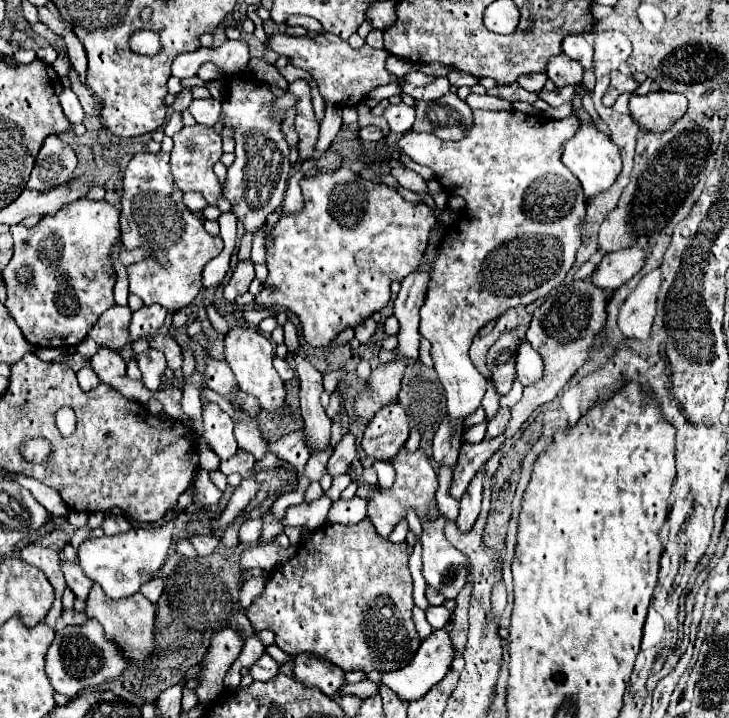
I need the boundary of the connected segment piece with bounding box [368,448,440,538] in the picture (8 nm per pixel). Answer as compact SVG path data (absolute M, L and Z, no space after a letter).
M406 448L400 450L400 454L396 454L392 466L396 468L396 482L388 492L382 490L374 490L374 494L368 498L368 520L376 526L378 534L388 538L394 530L394 526L406 518L406 508L414 508L414 510L424 510L426 518L438 518L440 512L436 508L436 500L434 500L434 492L438 488L438 478L432 470L432 464L428 462L428 456L422 450L416 450L414 454L408 454Z

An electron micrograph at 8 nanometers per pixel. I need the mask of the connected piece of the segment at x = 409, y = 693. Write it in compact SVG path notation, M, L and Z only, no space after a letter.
M446 628L442 630L434 630L422 644L420 644L420 650L416 652L416 656L412 658L412 662L408 666L404 666L402 670L394 670L394 672L384 672L382 674L382 684L386 684L388 688L392 688L404 702L412 702L412 700L418 700L422 698L434 684L438 684L446 672L450 670L452 666L452 660L454 660L454 644L450 640L450 632Z

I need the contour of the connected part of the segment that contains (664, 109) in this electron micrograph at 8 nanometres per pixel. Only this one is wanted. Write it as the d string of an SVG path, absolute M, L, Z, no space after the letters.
M648 92L644 96L634 94L630 98L632 118L646 130L666 132L676 120L684 116L688 108L686 96L678 92Z

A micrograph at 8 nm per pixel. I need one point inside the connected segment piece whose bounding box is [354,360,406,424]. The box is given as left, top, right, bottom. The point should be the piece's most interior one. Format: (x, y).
(385, 381)

